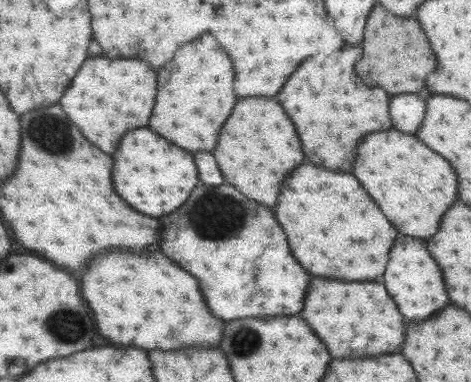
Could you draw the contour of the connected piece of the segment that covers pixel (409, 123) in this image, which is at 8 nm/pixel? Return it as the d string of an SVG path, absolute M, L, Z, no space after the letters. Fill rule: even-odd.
M397 95L395 101L391 101L391 117L396 130L416 135L425 117L425 99L421 95Z

